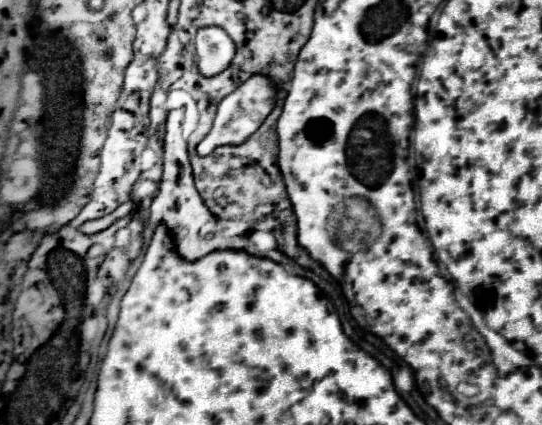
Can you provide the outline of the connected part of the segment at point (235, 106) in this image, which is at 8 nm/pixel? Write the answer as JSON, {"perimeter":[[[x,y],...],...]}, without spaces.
{"perimeter":[[[255,74],[253,78],[243,82],[233,94],[229,94],[219,104],[213,128],[203,138],[203,142],[197,146],[197,154],[199,156],[207,156],[219,146],[239,146],[239,144],[243,144],[253,132],[257,132],[257,128],[269,116],[269,112],[273,110],[273,104],[275,104],[275,96],[277,96],[277,88],[275,88],[273,80],[263,76],[263,74]]]}

